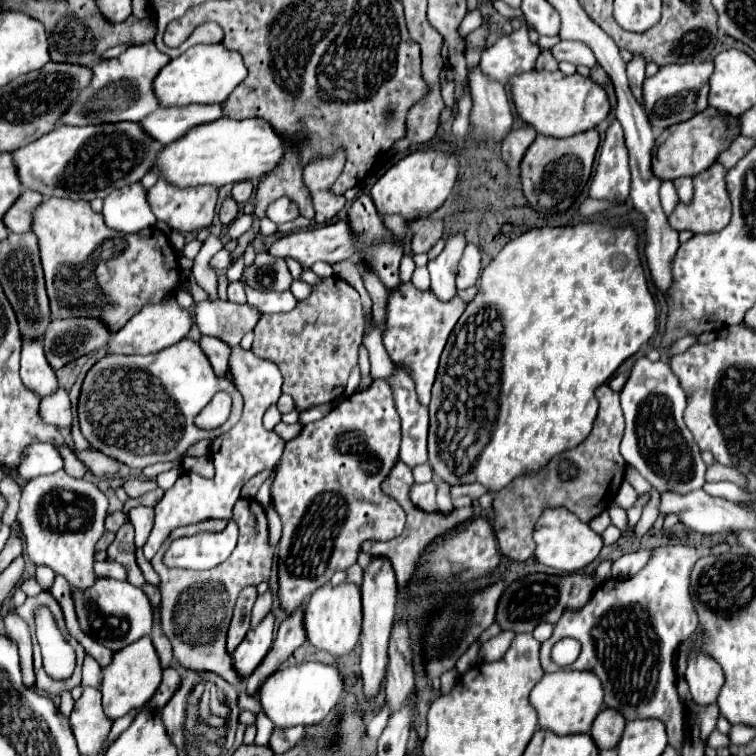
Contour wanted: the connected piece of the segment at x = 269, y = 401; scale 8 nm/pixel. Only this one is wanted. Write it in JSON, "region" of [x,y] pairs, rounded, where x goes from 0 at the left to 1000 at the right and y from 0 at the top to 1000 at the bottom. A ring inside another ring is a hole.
{"region":[[[317,458],[307,460],[304,474],[302,474],[302,484],[304,484],[304,495],[310,500],[310,508],[323,526],[320,553],[307,569],[302,569],[299,574],[288,577],[280,585],[278,598],[283,598],[286,630],[280,635],[272,635],[262,627],[243,624],[233,635],[228,648],[222,648],[217,653],[217,659],[204,669],[206,693],[204,693],[204,701],[201,701],[193,722],[188,725],[192,738],[197,742],[233,696],[259,693],[259,690],[272,688],[272,685],[304,688],[307,672],[310,672],[312,661],[317,659],[320,643],[344,622],[360,622],[373,603],[378,585],[368,574],[354,571],[348,563],[349,546],[358,536],[366,533],[373,521],[374,500],[368,484],[360,481],[357,476],[347,476],[347,474],[336,471],[331,463],[320,463]]]}

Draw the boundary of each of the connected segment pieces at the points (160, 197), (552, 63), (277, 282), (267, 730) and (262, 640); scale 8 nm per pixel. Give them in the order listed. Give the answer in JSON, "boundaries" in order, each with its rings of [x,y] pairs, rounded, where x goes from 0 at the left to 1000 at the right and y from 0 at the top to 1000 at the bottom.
{"boundaries":[[[[212,235],[198,251],[196,251],[196,270],[201,272],[204,286],[222,296],[228,304],[238,307],[262,307],[267,302],[275,302],[283,288],[286,275],[286,259],[288,251],[280,246],[257,246],[257,249],[233,249],[222,243],[217,235]]],[[[728,66],[714,69],[714,74],[709,79],[709,93],[738,93],[738,82],[735,82],[735,77],[730,77]]],[[[341,333],[336,347],[331,352],[323,354],[320,360],[325,376],[336,378],[336,384],[344,386],[376,386],[384,381],[384,376],[389,373],[378,344],[376,341],[365,341],[360,336]]],[[[341,942],[339,944],[339,960],[341,960],[341,971],[339,971],[339,981],[341,984],[352,984],[357,979],[357,971],[362,966],[362,958],[360,952],[349,944],[349,942]]],[[[354,812],[339,833],[331,833],[323,849],[307,862],[307,884],[317,899],[325,899],[354,865],[362,844],[362,815]]]]}

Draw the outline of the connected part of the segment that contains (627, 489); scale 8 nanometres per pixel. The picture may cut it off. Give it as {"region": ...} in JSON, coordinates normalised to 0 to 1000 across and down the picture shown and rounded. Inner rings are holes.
{"region":[[[825,635],[820,648],[817,648],[817,653],[815,653],[815,659],[812,659],[812,667],[817,667],[825,675],[831,675],[831,672],[836,672],[841,667],[841,661],[844,661],[844,651]]]}

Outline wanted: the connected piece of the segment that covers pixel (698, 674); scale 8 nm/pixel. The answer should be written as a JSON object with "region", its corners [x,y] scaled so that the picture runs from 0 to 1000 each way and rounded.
{"region":[[[915,860],[910,865],[907,902],[921,931],[942,931],[947,929],[947,921],[958,905],[958,892],[944,870],[929,860]]]}

